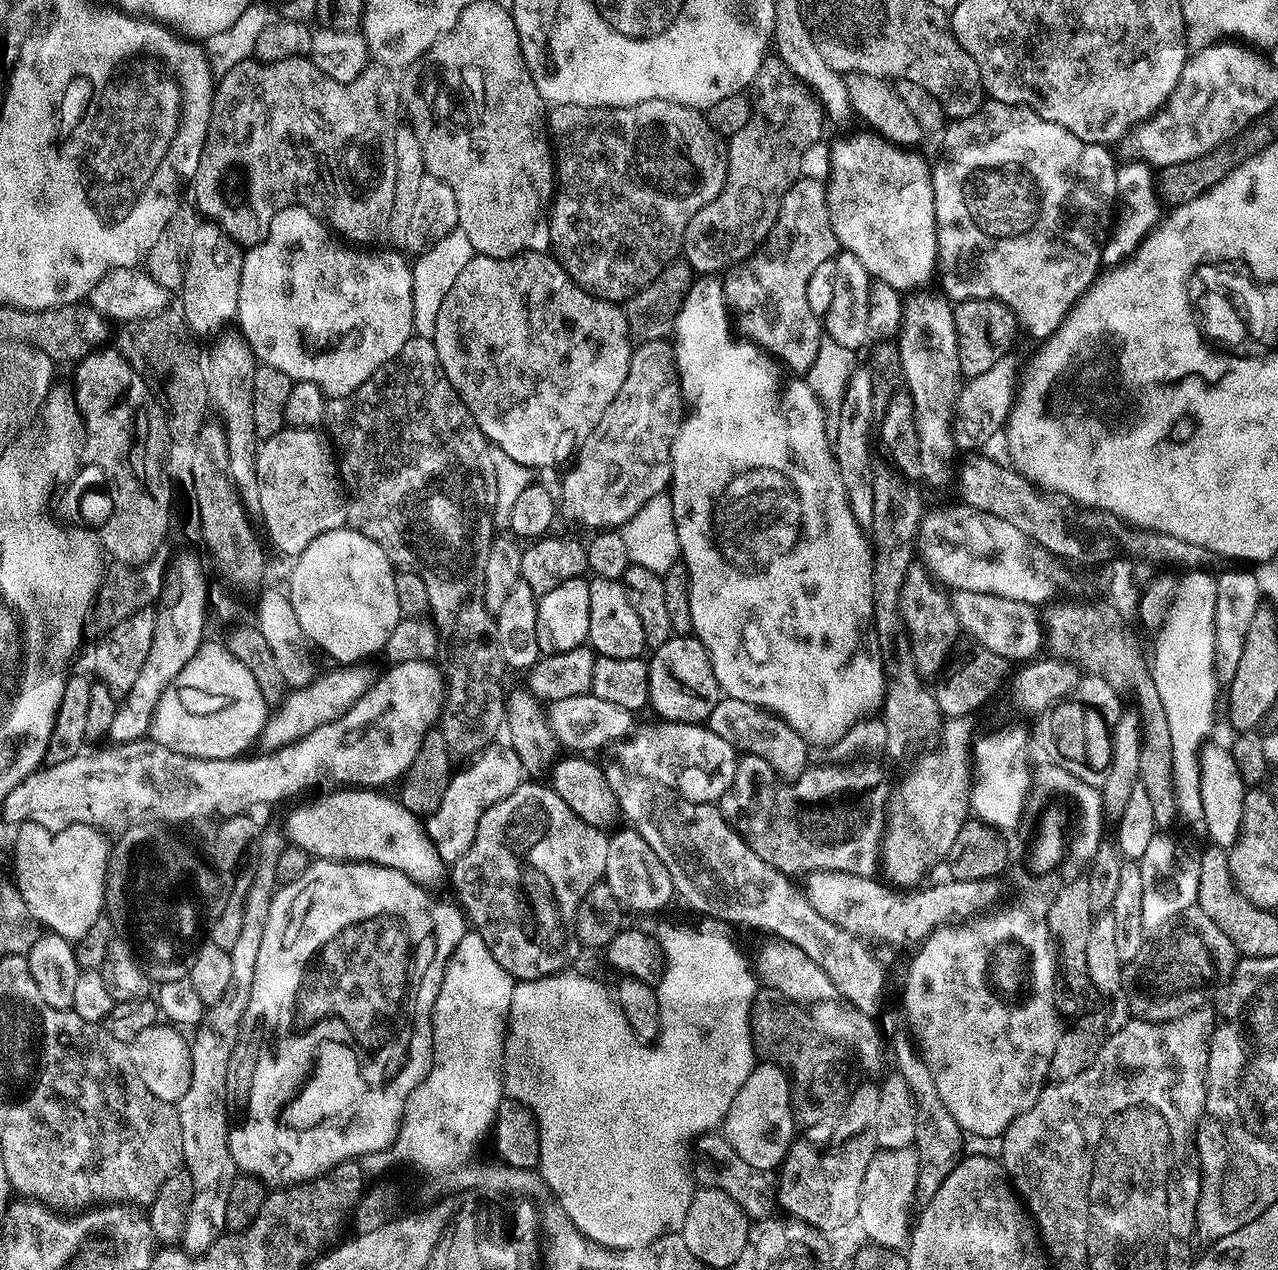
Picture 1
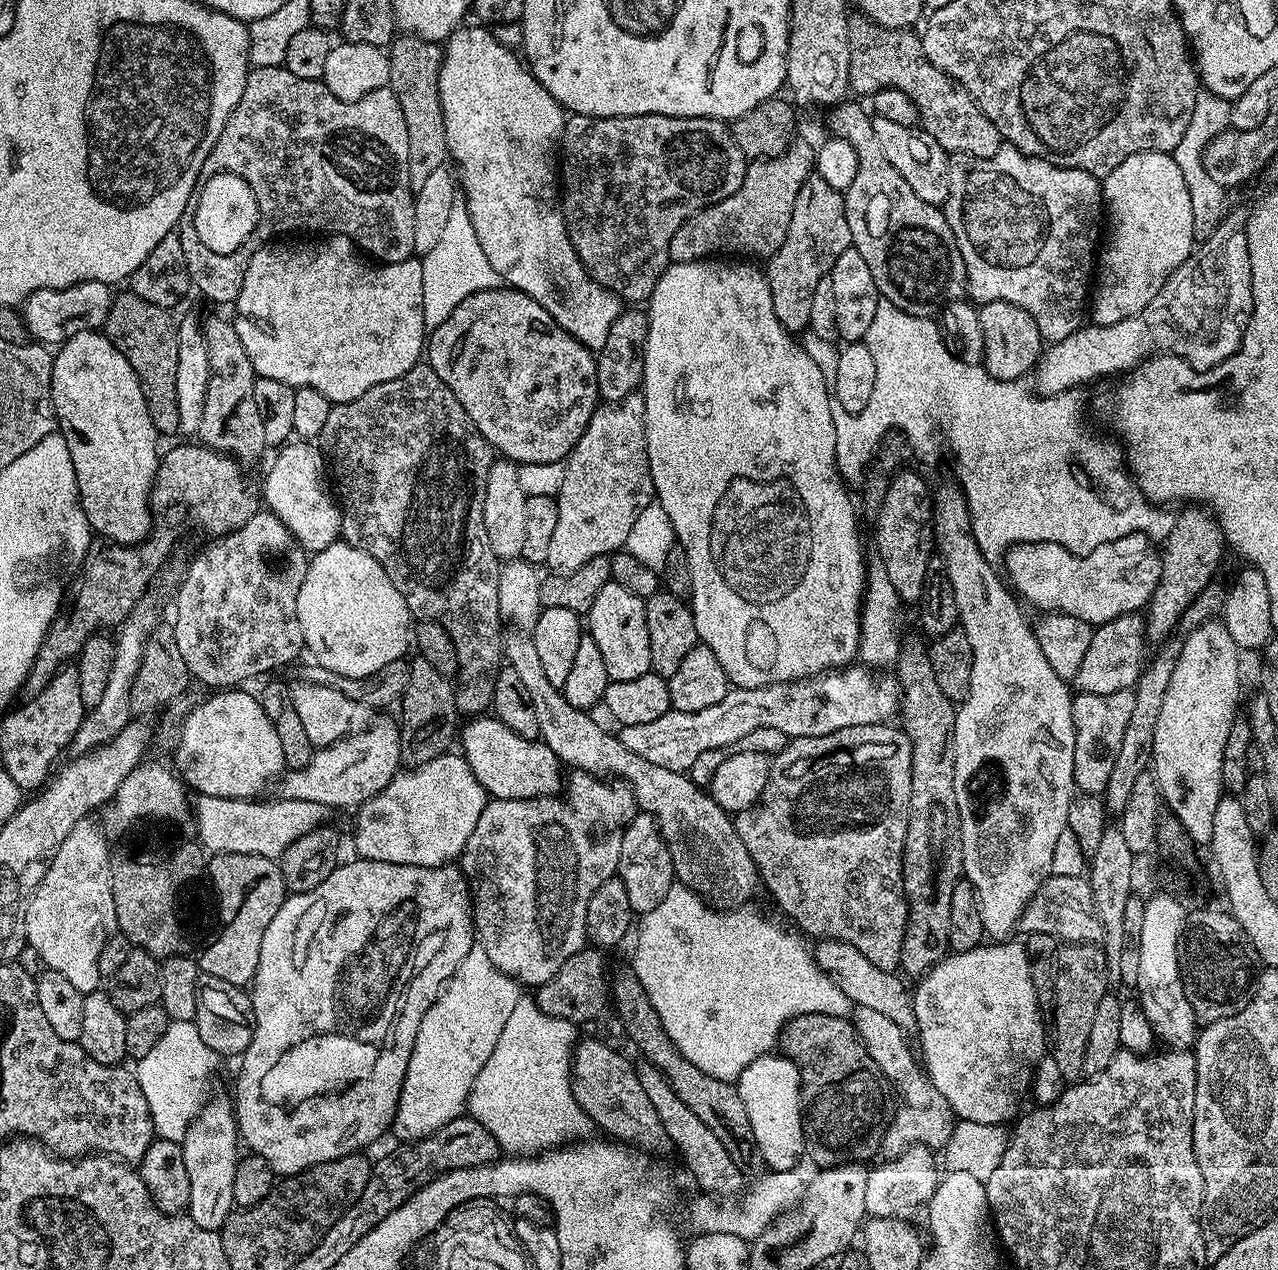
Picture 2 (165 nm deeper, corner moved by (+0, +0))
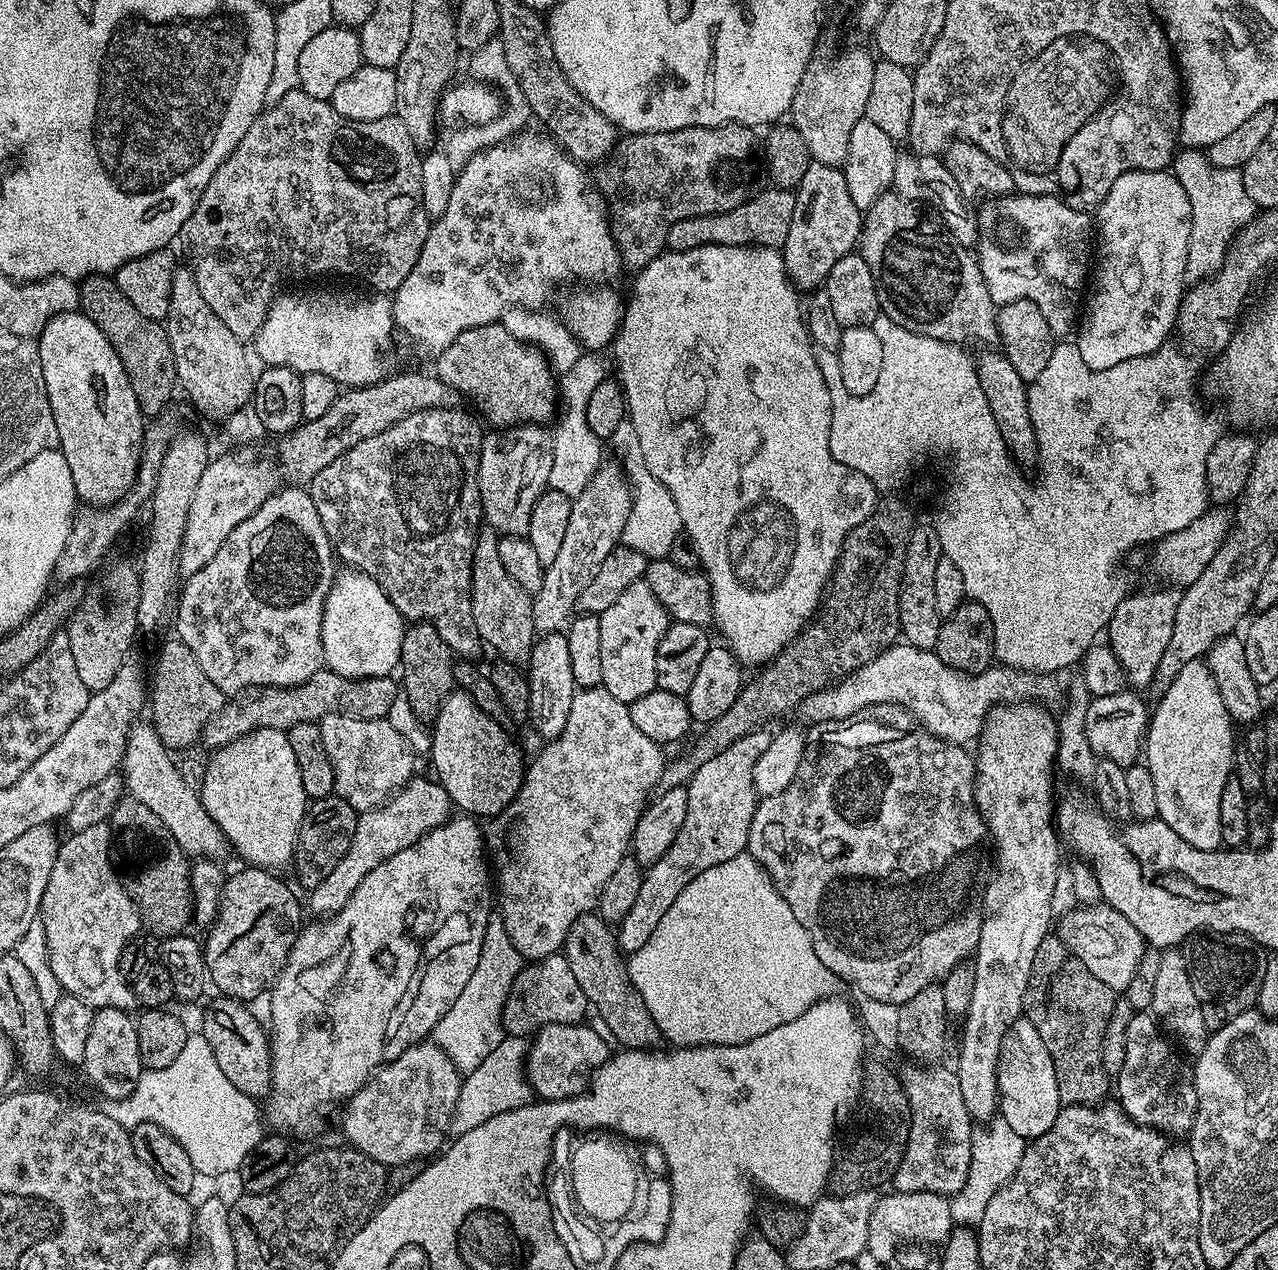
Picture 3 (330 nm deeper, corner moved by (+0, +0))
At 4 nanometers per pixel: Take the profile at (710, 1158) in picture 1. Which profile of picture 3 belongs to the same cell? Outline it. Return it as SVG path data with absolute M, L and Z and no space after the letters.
M584 1022L546 1024L531 1037L524 1075L529 1089L535 1095L537 1092L540 1100L565 1100L577 1096L588 1087L593 1072L607 1062L610 1055L609 1041L586 1025L587 1023Z

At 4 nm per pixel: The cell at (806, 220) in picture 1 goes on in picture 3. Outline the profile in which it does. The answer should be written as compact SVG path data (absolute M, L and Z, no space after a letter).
M809 163L799 188L795 189L794 218L782 249L786 274L797 289L816 290L827 280L834 262L849 255L860 243L862 210L854 206L840 168Z

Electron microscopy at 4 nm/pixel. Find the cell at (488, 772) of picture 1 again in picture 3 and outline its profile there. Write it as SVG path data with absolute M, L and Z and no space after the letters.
M413 778L377 808L359 813L356 817L354 842L350 842L350 850L346 850L342 862L334 866L334 871L327 878L323 882L318 882L318 886L307 893L307 911L309 908L316 915L313 917L327 918L340 910L342 906L346 906L358 882L362 882L362 878L366 878L366 874L370 874L374 866L386 862L386 858L394 858L398 850L406 850L414 842L418 842L418 838L445 824L450 818L451 812L448 811L453 811L453 808L454 805L448 799L447 790L435 779Z

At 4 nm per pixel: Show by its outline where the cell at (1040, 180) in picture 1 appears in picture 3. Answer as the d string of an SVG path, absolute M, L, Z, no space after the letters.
M1009 194L989 199L980 206L979 239L974 245L974 252L980 262L986 290L990 290L990 298L998 306L1015 300L1034 302L1034 306L1042 310L1053 337L1067 337L1064 335L1071 330L1072 323L1073 328L1077 323L1086 281L1090 276L1090 253L1094 248L1093 217L1087 211L1070 207L1056 196Z

